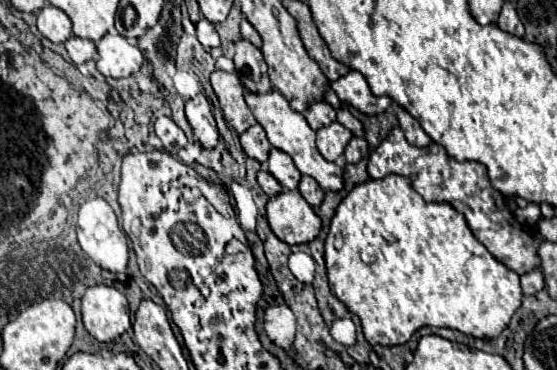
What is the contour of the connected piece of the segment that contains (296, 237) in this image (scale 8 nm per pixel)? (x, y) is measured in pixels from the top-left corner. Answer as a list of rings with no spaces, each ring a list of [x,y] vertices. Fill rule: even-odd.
[[[283,191],[267,203],[267,221],[273,233],[289,243],[311,243],[321,231],[321,219],[299,191]]]

